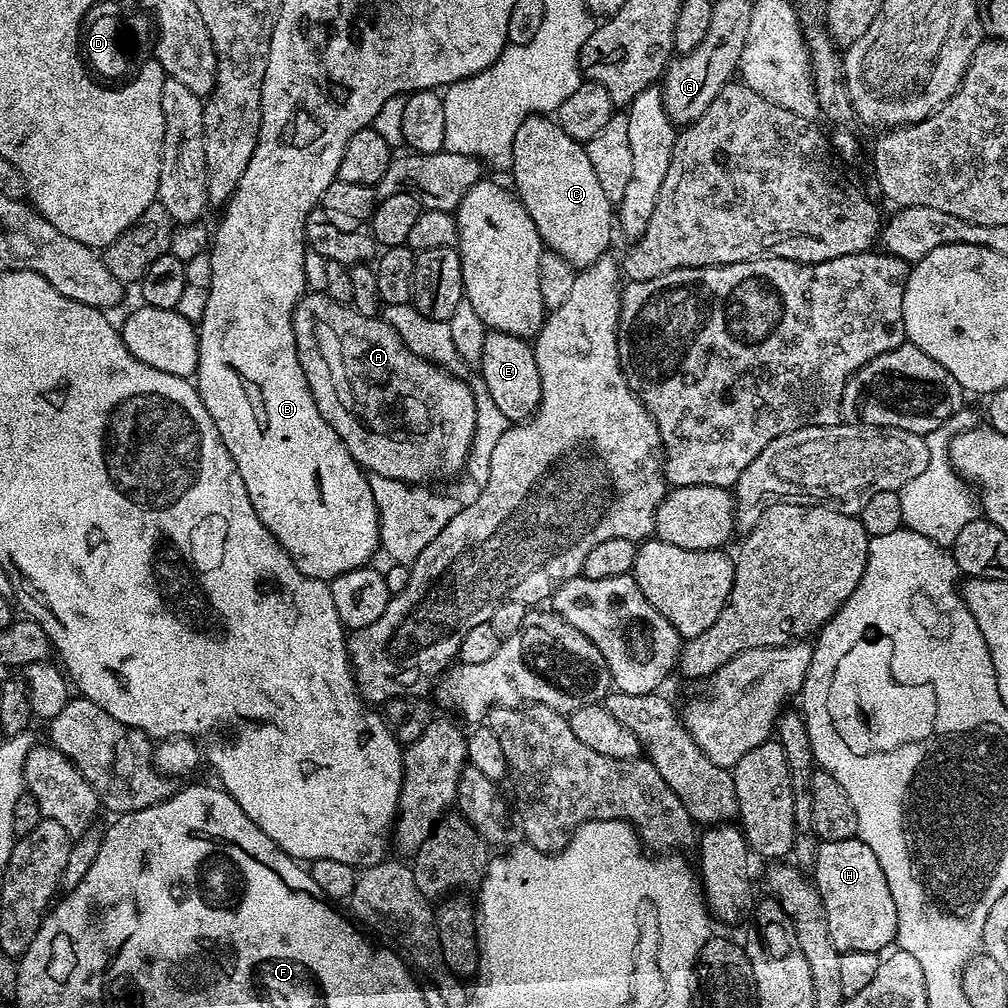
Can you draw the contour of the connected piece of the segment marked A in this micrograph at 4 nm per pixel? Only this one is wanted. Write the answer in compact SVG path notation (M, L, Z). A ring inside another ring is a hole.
M323 291L311 292L301 296L292 315L298 362L302 366L302 374L306 374L308 389L314 394L314 402L322 414L322 418L326 418L326 422L330 422L330 426L334 426L334 434L338 434L338 438L342 438L342 442L346 442L346 450L350 450L350 454L359 462L365 473L382 475L388 479L398 479L409 485L423 485L426 482L423 480L448 480L451 476L458 475L459 472L461 475L472 454L472 439L476 429L476 393L473 385L470 386L466 381L460 380L464 378L461 378L457 373L448 372L445 368L431 364L430 361L423 360L421 356L411 352L406 346L406 342L402 342L402 338L398 338L395 330L379 315L362 314L357 308L332 301Z

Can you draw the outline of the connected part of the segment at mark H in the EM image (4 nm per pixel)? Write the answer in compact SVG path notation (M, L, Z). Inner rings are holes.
M858 838L842 842L823 841L817 850L814 883L822 898L822 906L826 906L830 938L834 938L834 946L841 954L854 950L880 954L895 941L898 910L894 906L894 894L890 894L886 874L882 874L882 866L878 866L878 858L874 858L870 846Z

